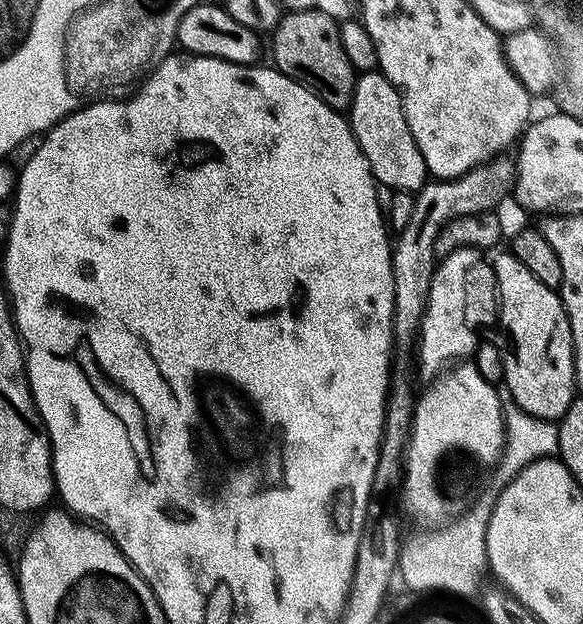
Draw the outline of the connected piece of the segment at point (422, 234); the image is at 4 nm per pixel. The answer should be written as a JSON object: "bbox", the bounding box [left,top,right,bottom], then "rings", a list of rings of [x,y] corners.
{"bbox":[392,156,515,358],"rings":[[[510,156],[491,158],[485,166],[478,166],[459,178],[440,178],[427,181],[414,194],[412,216],[397,233],[398,243],[392,246],[392,284],[394,285],[394,350],[402,358],[415,353],[418,334],[426,315],[426,301],[432,288],[436,259],[436,238],[452,220],[469,214],[484,214],[495,209],[498,190],[509,191],[515,181],[515,159]]]}

